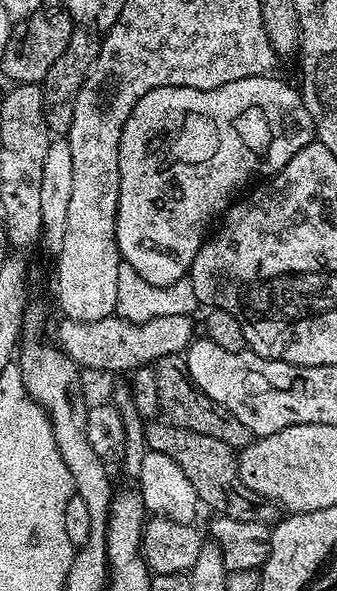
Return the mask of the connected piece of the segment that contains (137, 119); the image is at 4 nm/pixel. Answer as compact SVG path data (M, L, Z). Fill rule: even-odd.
M273 77L244 78L243 80L235 80L231 84L223 84L214 90L196 90L195 88L183 88L182 86L160 86L151 92L147 92L147 96L143 96L143 100L139 100L139 104L133 106L131 116L127 116L127 124L123 124L123 132L119 140L119 198L117 200L115 236L117 237L117 251L121 254L124 265L132 268L147 284L162 288L176 287L176 282L180 278L182 281L188 275L202 242L206 241L205 225L208 224L209 218L215 217L216 214L217 217L224 215L234 201L235 195L233 193L256 170L263 169L268 162L271 168L270 171L282 170L287 164L287 160L291 160L291 156L295 156L295 152L299 152L306 144L314 141L313 121L307 112L304 100L301 98L300 89L296 85L288 86L281 78ZM244 126L246 126L246 134L250 136L247 143L245 143L240 132L237 131L243 129Z

